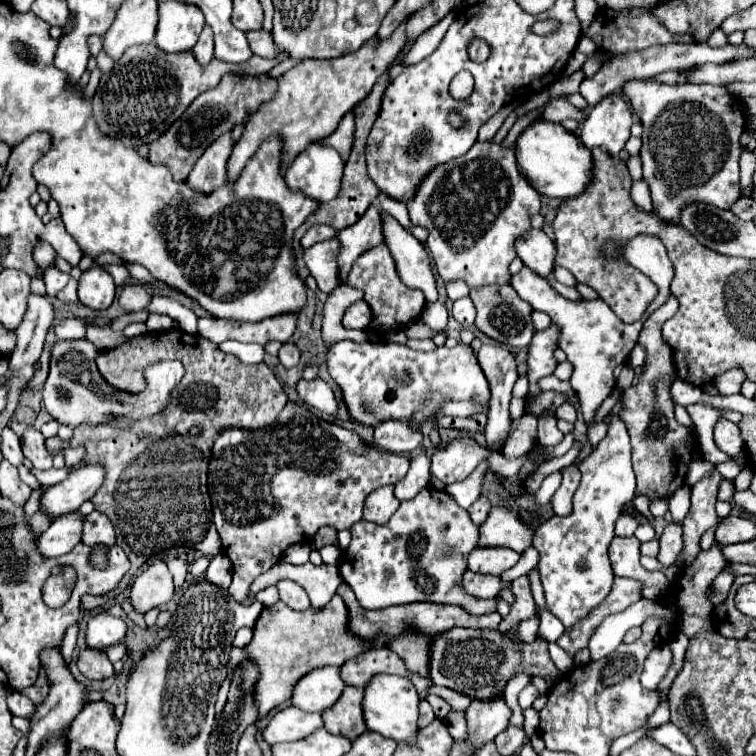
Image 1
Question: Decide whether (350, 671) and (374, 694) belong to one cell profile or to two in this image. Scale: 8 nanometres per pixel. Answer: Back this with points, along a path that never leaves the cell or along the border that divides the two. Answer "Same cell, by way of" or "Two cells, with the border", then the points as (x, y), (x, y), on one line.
Two cells, with the border (364, 688), (369, 683), (369, 680), (371, 680), (371, 678), (375, 676), (375, 674), (385, 673), (399, 675), (408, 678), (416, 686), (420, 699)

